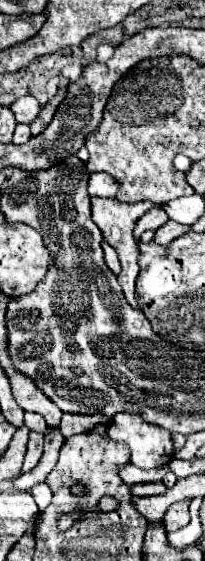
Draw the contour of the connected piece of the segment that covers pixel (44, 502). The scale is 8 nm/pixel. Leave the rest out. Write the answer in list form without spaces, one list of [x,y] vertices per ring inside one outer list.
[[[39,483],[39,485],[35,485],[35,487],[31,489],[31,495],[35,497],[35,503],[37,503],[39,511],[43,511],[43,509],[51,503],[51,497],[53,497],[53,493],[51,493],[51,489],[49,489],[47,483]]]

